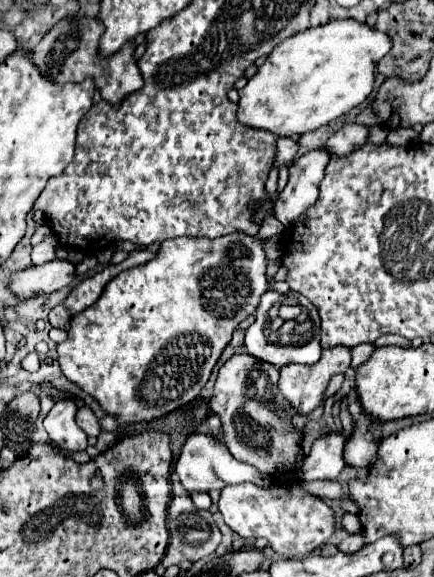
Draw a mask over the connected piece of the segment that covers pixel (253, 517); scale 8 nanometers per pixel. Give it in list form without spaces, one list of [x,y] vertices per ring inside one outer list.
[[[285,474],[283,482],[275,482],[271,490],[263,490],[257,484],[251,482],[241,482],[241,484],[231,484],[221,490],[221,500],[219,500],[219,512],[223,514],[225,524],[237,532],[243,538],[249,536],[263,536],[269,540],[269,546],[281,554],[281,556],[307,556],[321,544],[325,544],[333,534],[335,534],[335,512],[329,508],[319,496],[303,490],[293,474]]]

